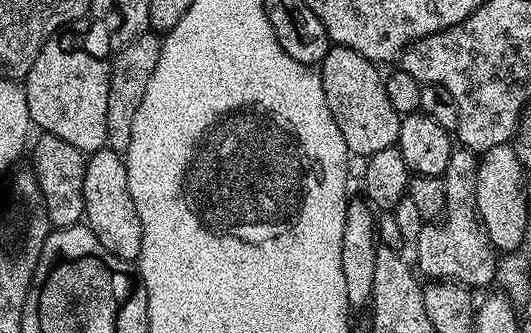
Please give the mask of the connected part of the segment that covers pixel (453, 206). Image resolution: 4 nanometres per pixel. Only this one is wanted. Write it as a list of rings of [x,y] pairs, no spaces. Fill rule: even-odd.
[[[462,148],[452,149],[449,164],[441,175],[447,205],[441,217],[441,224],[424,225],[414,243],[415,254],[419,257],[417,270],[424,279],[427,277],[427,280],[442,280],[447,284],[458,284],[468,288],[487,286],[490,282],[496,281],[497,251],[480,222],[478,208],[475,206],[478,170],[476,161],[476,155],[472,151]]]

